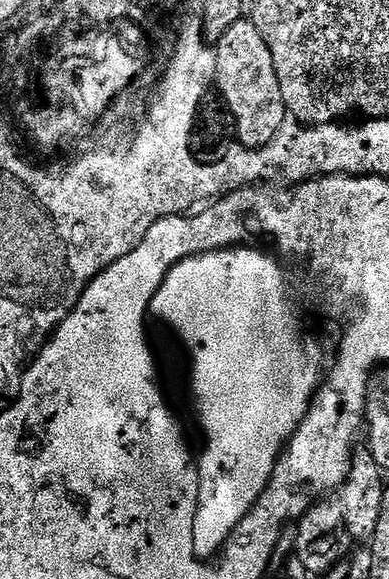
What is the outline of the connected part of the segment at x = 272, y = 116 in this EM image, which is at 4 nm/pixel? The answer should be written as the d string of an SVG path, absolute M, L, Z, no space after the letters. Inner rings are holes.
M243 19L235 23L235 27L231 27L231 31L227 31L227 35L215 43L215 52L215 89L221 92L220 100L231 111L236 140L246 149L262 149L275 139L287 116L271 50L267 48L267 43L263 43L263 35L259 35L259 27L255 27L252 19Z

